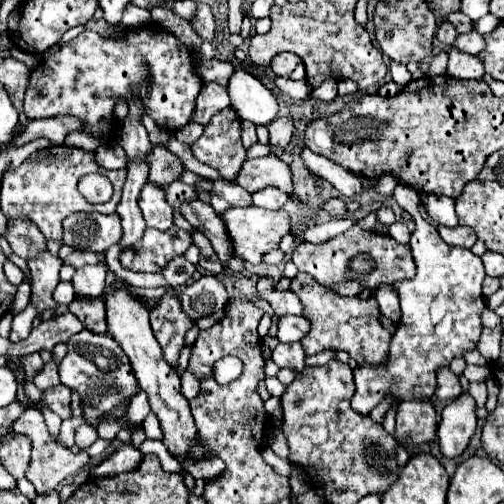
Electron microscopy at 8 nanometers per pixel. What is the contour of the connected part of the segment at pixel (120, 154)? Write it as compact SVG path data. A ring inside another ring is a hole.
M115 145L115 147L99 147L93 153L97 157L97 163L103 165L105 169L121 169L121 167L125 167L129 163L127 153L119 145Z

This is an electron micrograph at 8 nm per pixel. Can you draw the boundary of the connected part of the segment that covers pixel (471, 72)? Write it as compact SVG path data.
M455 49L449 51L449 67L447 73L457 79L481 79L485 75L483 63L475 55L463 55Z

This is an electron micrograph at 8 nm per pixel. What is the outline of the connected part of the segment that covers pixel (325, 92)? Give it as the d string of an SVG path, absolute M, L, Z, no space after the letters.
M327 77L321 87L313 89L311 97L317 99L317 101L333 101L337 97L337 79L335 77Z

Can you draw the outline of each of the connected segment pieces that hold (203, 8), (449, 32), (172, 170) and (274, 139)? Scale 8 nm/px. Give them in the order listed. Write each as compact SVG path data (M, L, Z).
M199 3L195 19L191 21L191 25L199 33L201 39L207 39L207 41L213 39L213 35L215 35L215 21L213 21L213 13L211 13L209 5Z
M443 21L441 27L439 27L439 31L437 31L437 39L439 39L439 43L443 43L443 45L451 45L451 43L455 41L455 37L457 37L455 27L453 27L449 21Z
M153 147L149 153L149 183L165 189L185 171L183 161L165 147Z
M277 117L269 127L269 137L271 145L279 145L285 149L291 141L291 131L293 131L293 119L291 117Z

